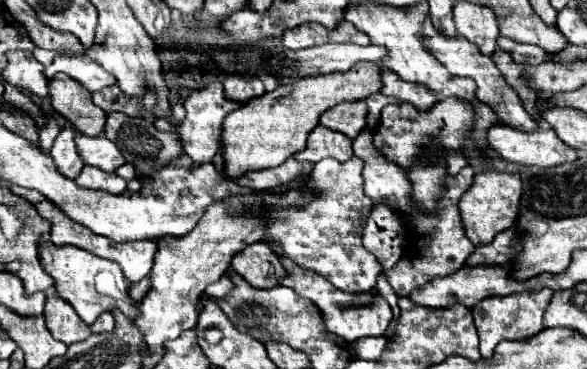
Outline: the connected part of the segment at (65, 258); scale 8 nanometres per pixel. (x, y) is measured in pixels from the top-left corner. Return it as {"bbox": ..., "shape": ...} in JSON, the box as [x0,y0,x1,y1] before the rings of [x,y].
{"bbox":[38,235,140,325],"shape":[[[48,235],[40,237],[38,255],[44,271],[54,279],[54,287],[58,295],[64,301],[68,301],[82,317],[82,321],[86,321],[88,325],[94,323],[100,313],[112,309],[120,309],[130,319],[134,319],[140,313],[136,303],[128,295],[130,281],[124,277],[124,273],[120,273],[120,267],[114,261],[96,257],[74,245],[54,245]]]}

